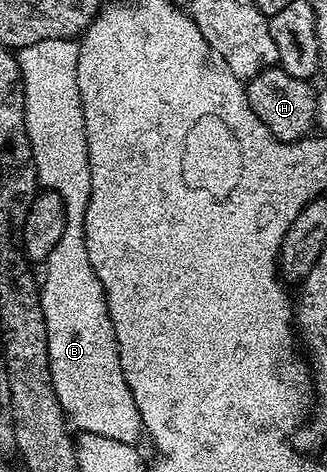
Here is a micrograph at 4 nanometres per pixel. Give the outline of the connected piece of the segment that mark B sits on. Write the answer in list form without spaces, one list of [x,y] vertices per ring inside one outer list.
[[[48,39],[20,48],[16,52],[16,57],[21,70],[21,85],[25,89],[25,128],[31,141],[37,182],[44,190],[57,191],[62,197],[66,211],[63,235],[43,263],[45,279],[43,275],[43,282],[40,284],[41,304],[47,321],[47,353],[55,397],[59,397],[59,405],[65,410],[68,422],[78,432],[86,431],[99,437],[111,437],[111,441],[136,444],[137,438],[142,438],[143,435],[139,409],[123,377],[117,338],[111,325],[105,290],[95,277],[95,269],[91,269],[91,257],[87,257],[85,214],[91,193],[91,169],[83,105],[79,97],[79,46],[72,39]]]

